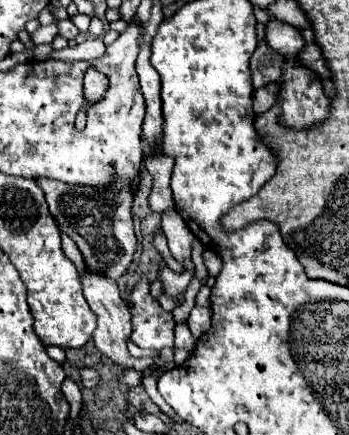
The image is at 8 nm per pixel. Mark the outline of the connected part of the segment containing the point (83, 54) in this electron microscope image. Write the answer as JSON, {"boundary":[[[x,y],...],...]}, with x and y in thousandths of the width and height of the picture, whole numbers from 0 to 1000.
{"boundary":[[[258,87],[235,101],[218,101],[212,110],[183,110],[183,115],[149,115],[138,133],[149,138],[183,138],[183,143],[218,143],[218,138],[281,138],[292,133],[304,120],[304,101],[292,97],[292,87]]]}

